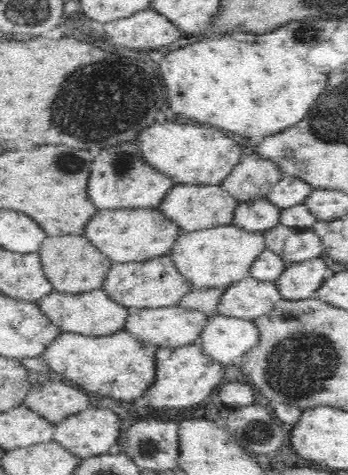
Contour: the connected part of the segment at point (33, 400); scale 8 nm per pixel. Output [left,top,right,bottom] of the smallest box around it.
[24,376,91,424]

